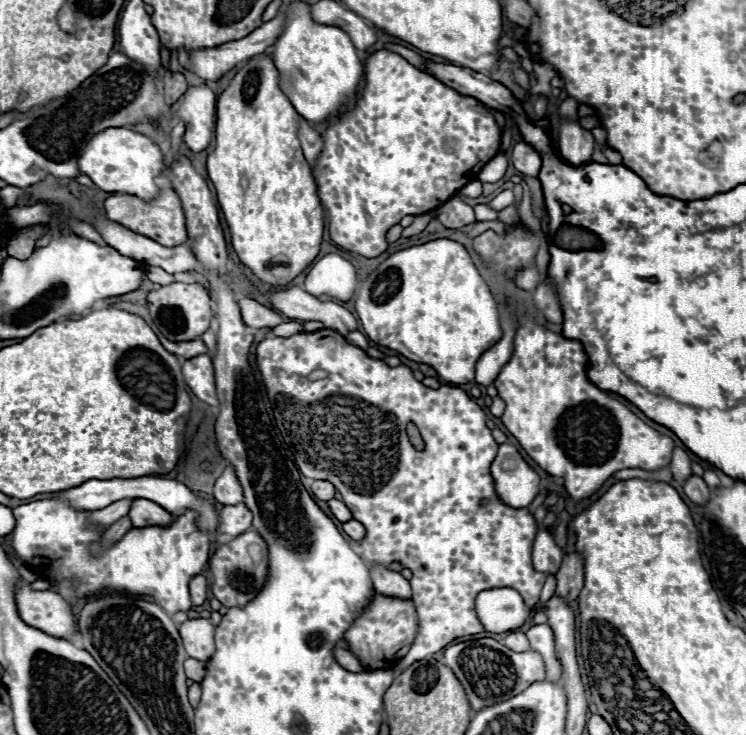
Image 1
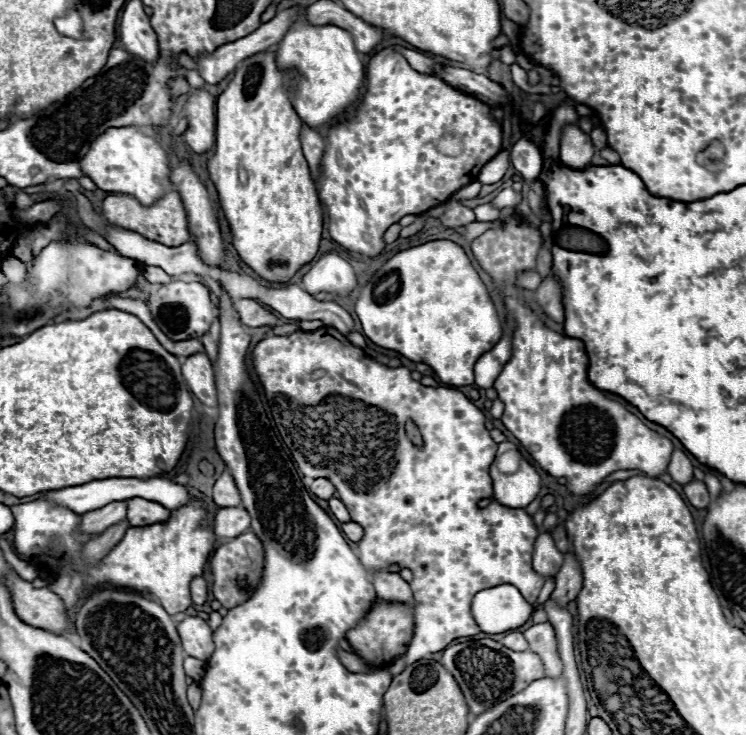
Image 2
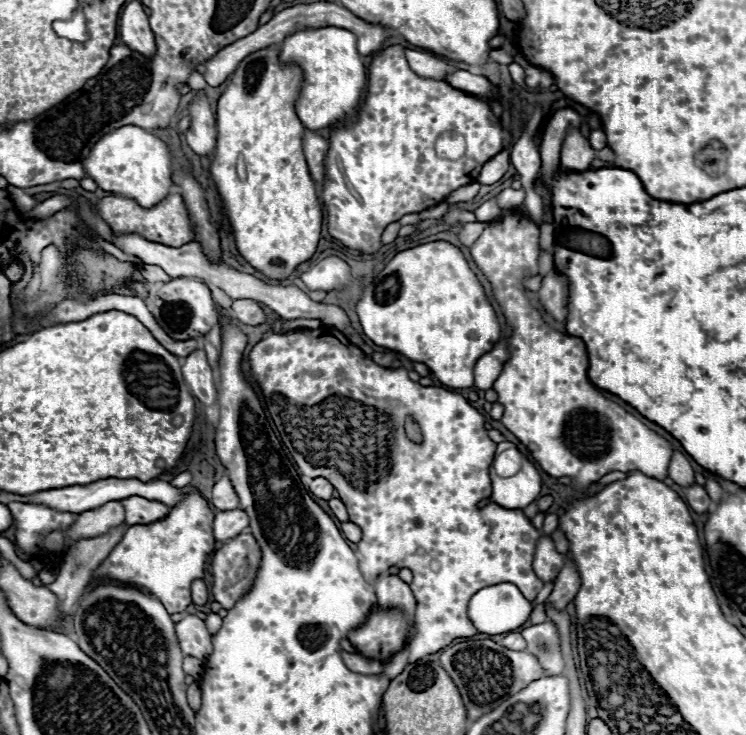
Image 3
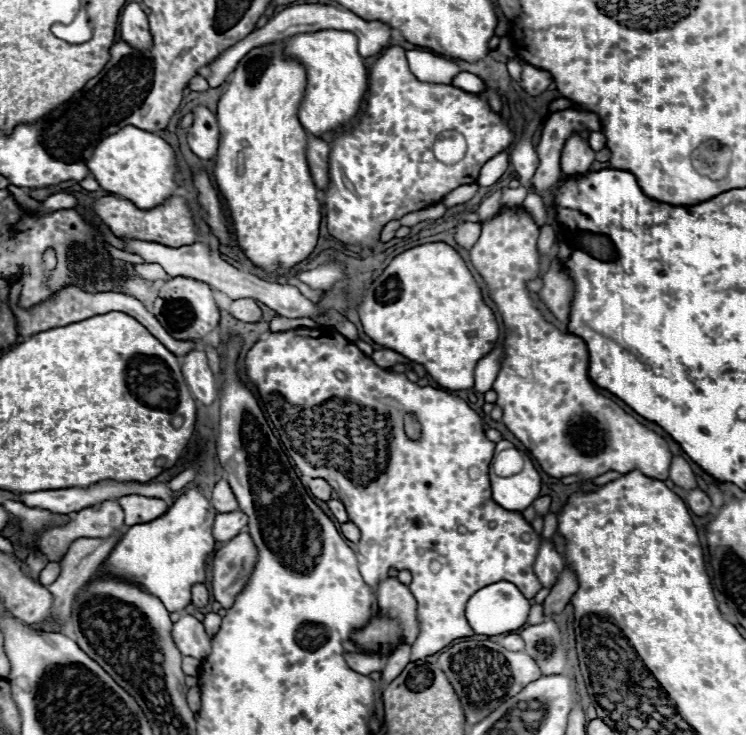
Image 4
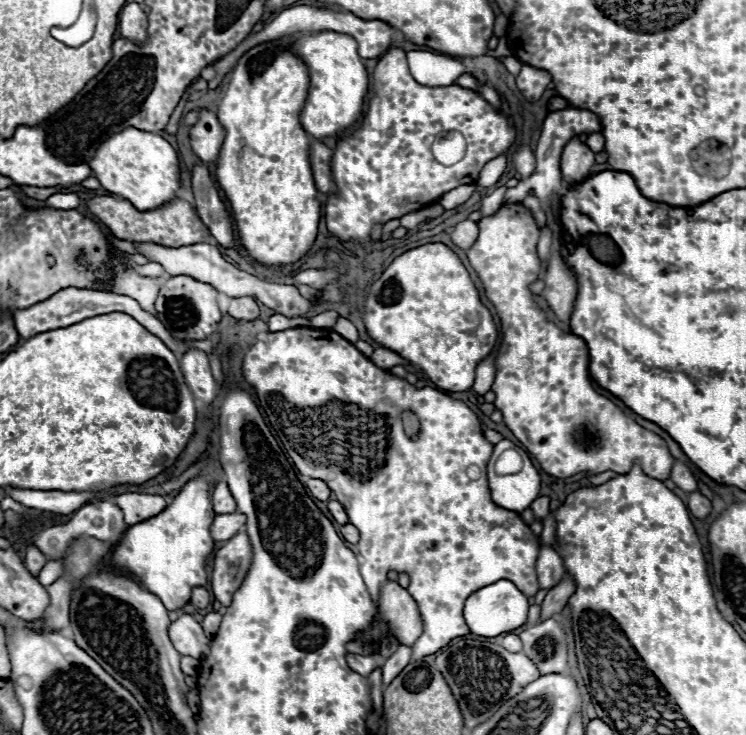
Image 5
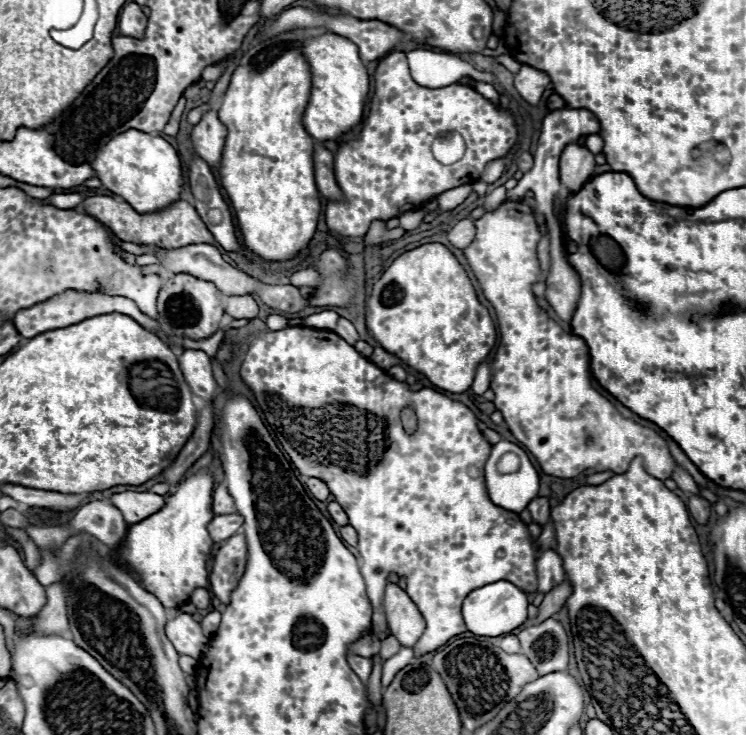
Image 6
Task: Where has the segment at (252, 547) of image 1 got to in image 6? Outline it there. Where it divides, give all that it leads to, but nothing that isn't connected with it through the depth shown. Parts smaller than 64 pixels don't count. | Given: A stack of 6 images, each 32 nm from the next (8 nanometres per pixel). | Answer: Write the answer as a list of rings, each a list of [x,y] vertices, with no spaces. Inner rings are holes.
[[[234,534],[228,538],[214,556],[214,566],[210,572],[212,592],[222,604],[230,602],[232,590],[238,586],[246,568],[246,538],[244,534]]]

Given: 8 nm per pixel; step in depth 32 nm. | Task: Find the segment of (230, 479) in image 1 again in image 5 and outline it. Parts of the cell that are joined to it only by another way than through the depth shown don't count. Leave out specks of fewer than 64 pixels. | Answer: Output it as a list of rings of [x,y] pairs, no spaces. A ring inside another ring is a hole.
[[[226,482],[216,484],[216,488],[212,492],[212,504],[214,504],[216,514],[232,514],[232,512],[236,512],[236,502],[234,502]]]

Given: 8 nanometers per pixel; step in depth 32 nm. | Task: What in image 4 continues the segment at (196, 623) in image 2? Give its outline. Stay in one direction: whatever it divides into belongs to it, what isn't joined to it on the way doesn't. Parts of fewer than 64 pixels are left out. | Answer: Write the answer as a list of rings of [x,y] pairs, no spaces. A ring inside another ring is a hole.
[[[190,614],[182,616],[178,622],[172,624],[172,638],[176,642],[176,648],[184,656],[202,660],[210,654],[210,648],[212,648],[210,638],[208,638],[202,622]]]

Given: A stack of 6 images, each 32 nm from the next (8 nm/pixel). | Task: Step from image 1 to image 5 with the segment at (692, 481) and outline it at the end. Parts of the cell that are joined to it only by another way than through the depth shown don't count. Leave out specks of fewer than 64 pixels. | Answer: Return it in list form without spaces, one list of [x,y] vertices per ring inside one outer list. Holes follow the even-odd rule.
[[[692,492],[688,498],[688,510],[692,512],[694,518],[704,520],[710,514],[712,506],[710,506],[710,500],[706,496],[702,496],[700,492]]]

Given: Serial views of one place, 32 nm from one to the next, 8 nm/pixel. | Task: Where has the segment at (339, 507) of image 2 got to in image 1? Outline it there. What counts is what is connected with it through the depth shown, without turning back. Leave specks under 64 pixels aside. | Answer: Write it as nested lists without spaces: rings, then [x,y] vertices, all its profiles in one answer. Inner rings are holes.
[[[332,498],[332,500],[328,502],[328,506],[330,506],[332,514],[336,516],[336,520],[340,520],[340,522],[348,522],[348,520],[352,520],[352,514],[350,514],[350,510],[344,506],[344,502]]]

